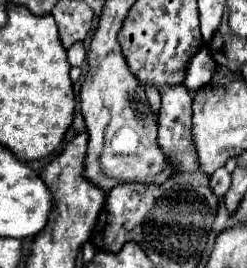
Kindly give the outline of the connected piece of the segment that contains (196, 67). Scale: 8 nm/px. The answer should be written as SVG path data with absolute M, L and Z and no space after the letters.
M202 48L190 62L188 66L188 72L186 72L186 80L184 80L184 86L188 90L200 90L202 86L206 86L214 74L214 68L216 68L216 62L212 60L210 56L210 50L208 48Z

